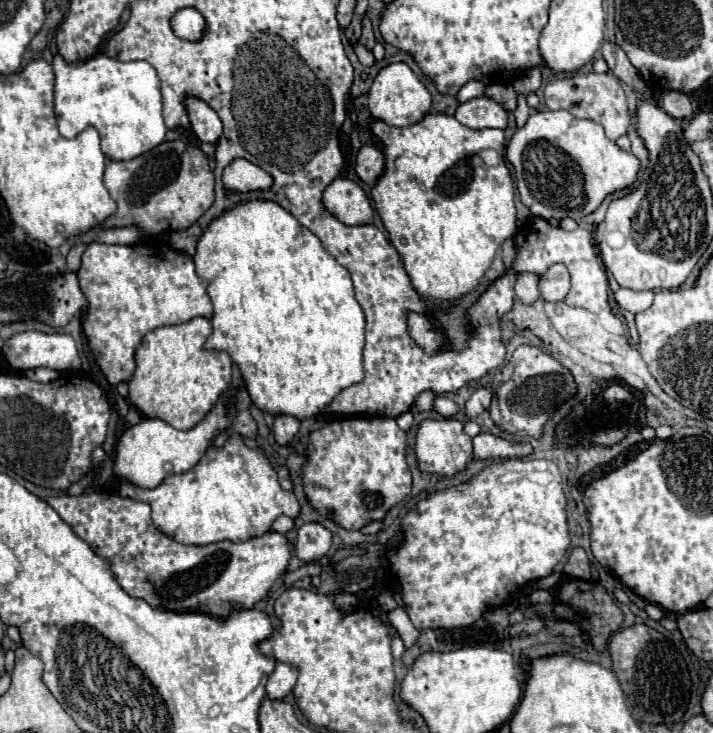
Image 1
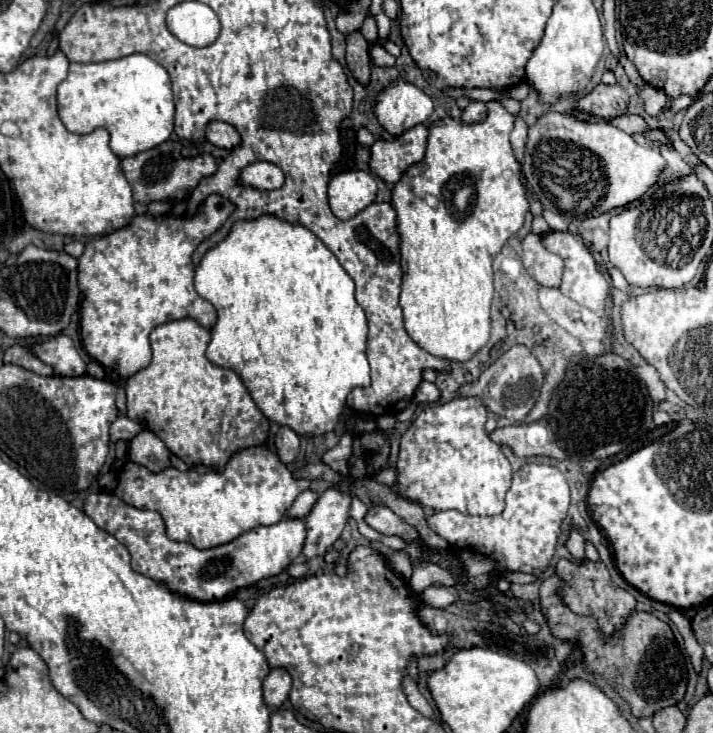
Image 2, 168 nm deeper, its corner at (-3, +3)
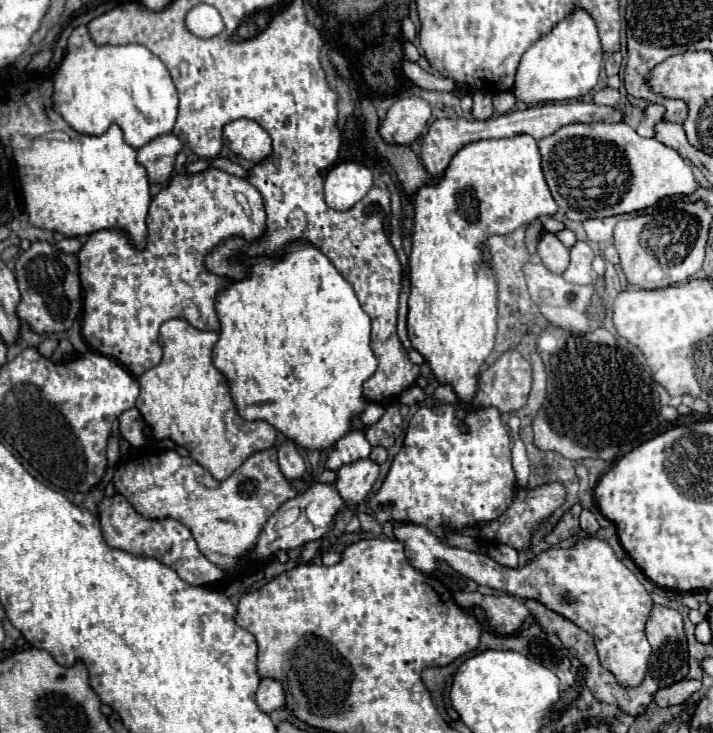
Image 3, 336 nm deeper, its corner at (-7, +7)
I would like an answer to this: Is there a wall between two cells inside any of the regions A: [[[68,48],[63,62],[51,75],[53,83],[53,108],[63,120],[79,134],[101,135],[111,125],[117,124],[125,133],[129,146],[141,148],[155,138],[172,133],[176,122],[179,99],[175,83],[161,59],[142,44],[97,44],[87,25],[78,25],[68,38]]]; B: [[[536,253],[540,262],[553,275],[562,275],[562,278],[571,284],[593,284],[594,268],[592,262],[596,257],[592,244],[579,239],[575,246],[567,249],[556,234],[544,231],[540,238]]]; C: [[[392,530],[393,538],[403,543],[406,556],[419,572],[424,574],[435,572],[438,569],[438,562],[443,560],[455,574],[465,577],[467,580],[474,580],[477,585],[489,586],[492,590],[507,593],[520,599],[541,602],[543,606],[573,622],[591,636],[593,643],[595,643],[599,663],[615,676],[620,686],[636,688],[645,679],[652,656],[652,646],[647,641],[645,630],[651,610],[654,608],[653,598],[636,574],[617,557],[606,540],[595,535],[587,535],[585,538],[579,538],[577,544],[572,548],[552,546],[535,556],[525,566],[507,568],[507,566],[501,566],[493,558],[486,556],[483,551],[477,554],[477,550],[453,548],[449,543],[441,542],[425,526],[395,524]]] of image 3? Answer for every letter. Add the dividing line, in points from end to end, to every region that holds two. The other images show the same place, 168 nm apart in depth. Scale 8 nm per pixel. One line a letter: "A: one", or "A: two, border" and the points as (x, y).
A: one
B: two, border (570, 249), (569, 263), (562, 272), (562, 275)
C: one

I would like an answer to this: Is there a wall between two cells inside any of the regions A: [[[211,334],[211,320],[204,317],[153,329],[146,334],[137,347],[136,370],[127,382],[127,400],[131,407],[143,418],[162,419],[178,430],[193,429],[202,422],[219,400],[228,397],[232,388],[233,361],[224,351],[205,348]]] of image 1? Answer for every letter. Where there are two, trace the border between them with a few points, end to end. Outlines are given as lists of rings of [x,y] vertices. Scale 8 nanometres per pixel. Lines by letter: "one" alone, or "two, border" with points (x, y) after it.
A: one

